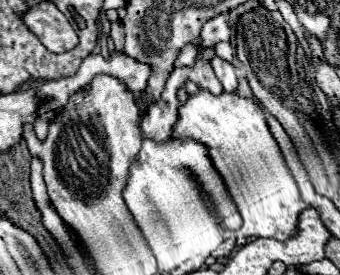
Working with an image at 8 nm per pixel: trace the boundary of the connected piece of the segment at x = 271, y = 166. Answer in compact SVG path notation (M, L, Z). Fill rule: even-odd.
M200 91L196 95L190 95L188 101L180 107L178 111L178 123L174 125L172 137L190 137L190 139L200 139L212 155L212 161L216 163L216 169L224 177L224 183L238 205L238 211L242 215L242 229L234 233L236 237L272 237L272 239L290 239L298 233L298 217L300 213L308 207L302 197L300 189L282 157L282 151L272 137L268 129L268 111L256 103L252 97L242 97L238 93L222 93L222 95L212 95L208 91Z

